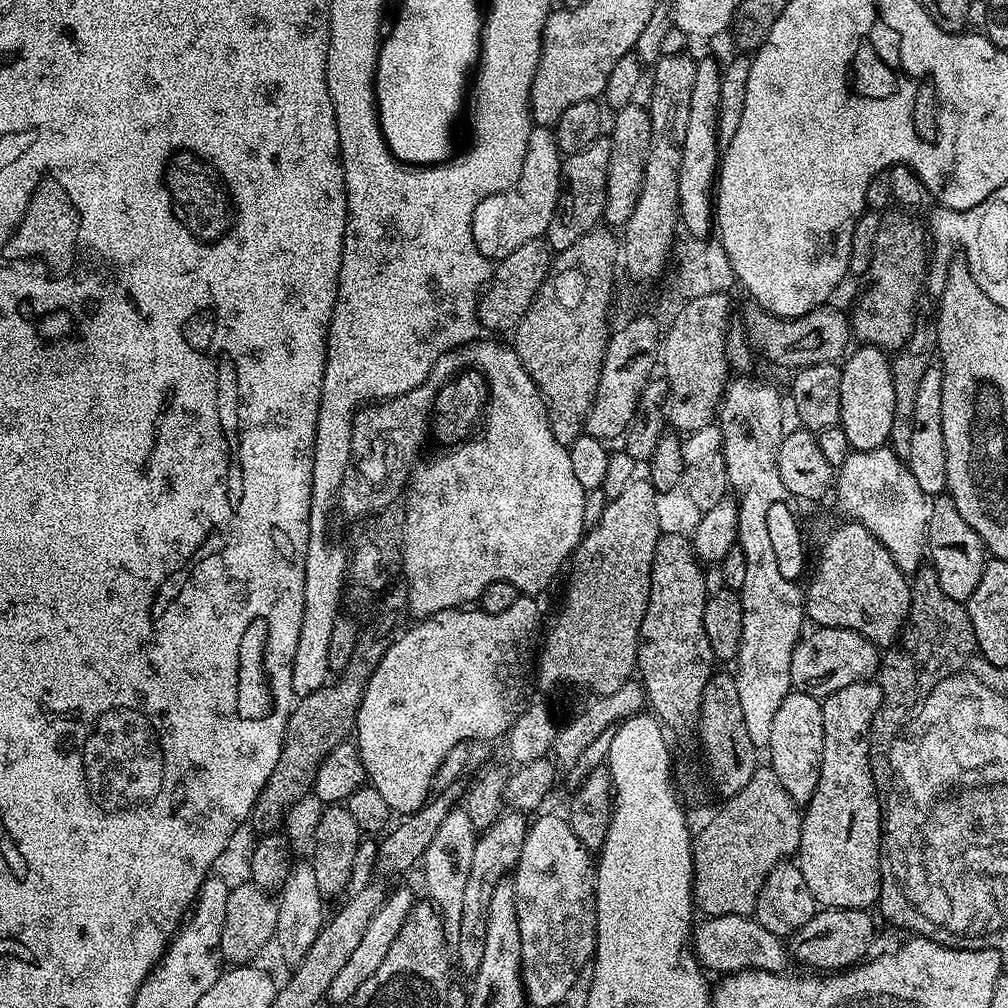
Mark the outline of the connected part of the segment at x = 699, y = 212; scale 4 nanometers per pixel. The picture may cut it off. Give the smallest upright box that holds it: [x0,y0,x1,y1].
[678,59,722,238]

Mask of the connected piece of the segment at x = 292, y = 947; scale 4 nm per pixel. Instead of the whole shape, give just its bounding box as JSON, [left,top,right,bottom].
[262,859,326,989]

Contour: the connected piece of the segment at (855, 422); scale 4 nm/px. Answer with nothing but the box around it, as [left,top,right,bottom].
[838,344,894,452]

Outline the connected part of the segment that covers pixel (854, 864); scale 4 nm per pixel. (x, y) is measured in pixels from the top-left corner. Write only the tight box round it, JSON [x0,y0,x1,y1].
[798,679,883,910]

